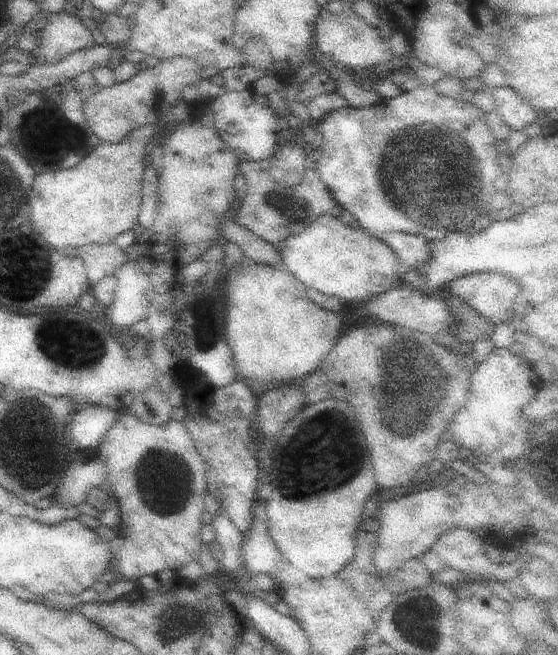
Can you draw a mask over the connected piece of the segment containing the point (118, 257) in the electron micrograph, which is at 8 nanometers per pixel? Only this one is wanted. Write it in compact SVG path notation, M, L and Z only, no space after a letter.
M86 244L78 249L90 283L115 273L128 261L128 254L116 244Z

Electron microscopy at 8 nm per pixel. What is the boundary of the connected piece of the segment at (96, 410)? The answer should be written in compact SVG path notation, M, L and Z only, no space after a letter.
M90 404L87 408L74 413L68 424L70 439L80 450L98 451L102 440L114 427L118 418L120 418L118 411L106 406Z

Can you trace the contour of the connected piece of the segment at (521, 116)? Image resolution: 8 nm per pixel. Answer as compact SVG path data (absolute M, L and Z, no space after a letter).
M512 86L492 89L495 111L512 130L524 130L536 120L536 112L522 100L522 96Z

